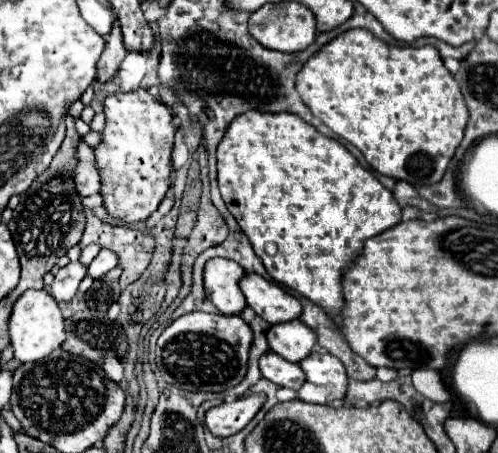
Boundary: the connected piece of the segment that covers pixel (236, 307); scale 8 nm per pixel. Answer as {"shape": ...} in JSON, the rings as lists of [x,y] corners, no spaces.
{"shape":[[[213,257],[205,263],[203,269],[203,287],[205,297],[221,311],[221,313],[233,313],[237,315],[247,303],[239,289],[239,277],[243,277],[243,267],[239,267],[231,259],[219,259]]]}

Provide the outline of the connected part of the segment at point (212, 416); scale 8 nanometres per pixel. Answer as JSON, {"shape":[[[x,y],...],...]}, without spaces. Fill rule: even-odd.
{"shape":[[[265,395],[239,397],[235,401],[225,401],[205,413],[205,427],[215,437],[231,437],[241,431],[261,409]]]}

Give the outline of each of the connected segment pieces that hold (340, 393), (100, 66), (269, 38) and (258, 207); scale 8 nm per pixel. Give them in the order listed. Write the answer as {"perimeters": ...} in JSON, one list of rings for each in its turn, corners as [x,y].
{"perimeters":[[[[313,349],[309,357],[299,361],[299,367],[303,369],[309,383],[319,387],[329,387],[331,399],[345,397],[347,373],[343,363],[335,355],[321,349]]],[[[115,19],[111,33],[107,35],[105,51],[103,51],[103,55],[101,55],[99,63],[97,63],[97,79],[99,79],[101,83],[111,81],[111,79],[115,77],[115,73],[117,73],[117,69],[119,69],[125,53],[127,53],[127,49],[125,49],[125,45],[123,45],[121,27],[119,27],[119,23],[117,23],[117,19]]],[[[281,1],[281,3],[269,3],[251,13],[249,17],[249,33],[253,39],[257,39],[263,47],[275,49],[275,51],[303,51],[313,43],[315,37],[315,17],[313,13],[297,3],[297,1]]],[[[245,111],[245,113],[237,115],[231,121],[231,125],[227,127],[227,131],[225,131],[225,135],[223,135],[223,139],[221,139],[219,147],[217,147],[217,181],[219,181],[221,197],[223,197],[225,205],[227,205],[227,211],[237,219],[239,227],[243,229],[243,233],[251,239],[251,245],[255,247],[255,253],[263,261],[267,273],[275,281],[279,281],[279,283],[295,289],[303,297],[311,299],[313,303],[317,303],[321,309],[325,309],[333,317],[341,311],[341,305],[343,305],[343,293],[341,293],[341,273],[343,273],[343,269],[347,269],[347,265],[361,253],[361,247],[363,247],[365,239],[369,239],[373,235],[379,235],[385,229],[389,229],[389,227],[393,227],[393,225],[397,225],[401,221],[401,205],[395,201],[391,191],[385,189],[371,171],[363,169],[359,165],[359,161],[339,141],[319,133],[313,125],[305,123],[303,119],[299,119],[293,113]]]]}

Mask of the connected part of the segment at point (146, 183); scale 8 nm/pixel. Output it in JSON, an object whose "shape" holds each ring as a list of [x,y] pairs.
{"shape":[[[145,89],[135,93],[117,91],[109,95],[103,113],[103,139],[95,147],[103,205],[109,217],[123,223],[145,221],[157,209],[171,185],[171,149],[175,137],[175,129],[171,127],[173,113]]]}

